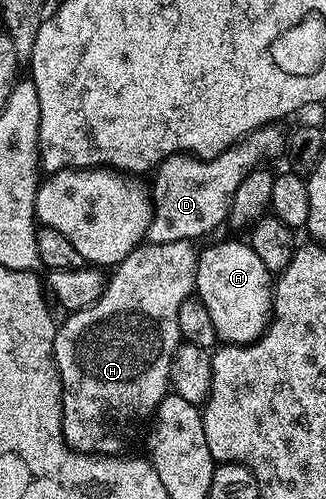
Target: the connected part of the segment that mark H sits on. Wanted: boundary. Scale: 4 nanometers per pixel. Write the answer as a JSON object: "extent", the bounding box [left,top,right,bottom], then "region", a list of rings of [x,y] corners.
{"extent":[55,241,199,455],"region":[[[156,241],[138,245],[132,253],[114,266],[115,273],[106,278],[103,294],[87,309],[74,310],[55,331],[55,366],[63,384],[63,437],[68,445],[79,453],[101,453],[104,455],[119,455],[135,436],[138,435],[138,425],[146,426],[152,420],[155,409],[169,393],[169,378],[171,376],[171,360],[175,350],[181,344],[179,328],[177,327],[177,310],[187,297],[195,293],[195,268],[199,262],[196,246],[189,241],[174,241],[173,243],[157,243]]]}

